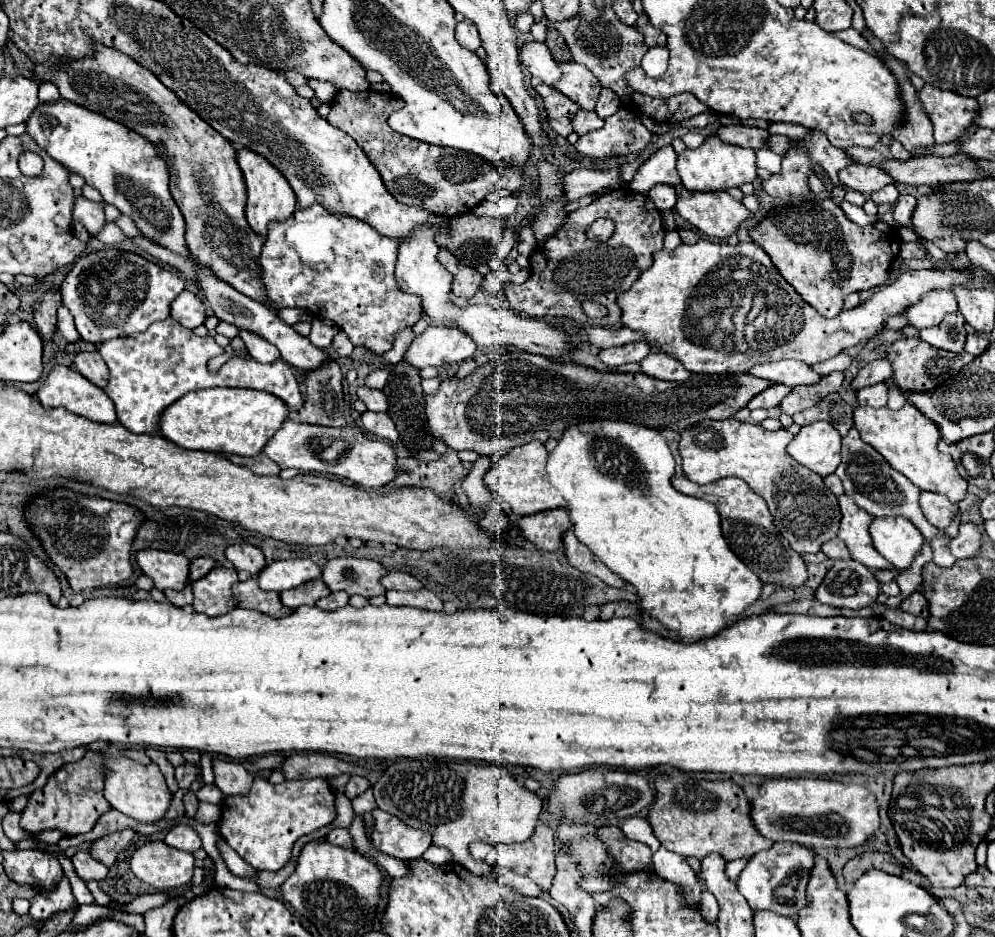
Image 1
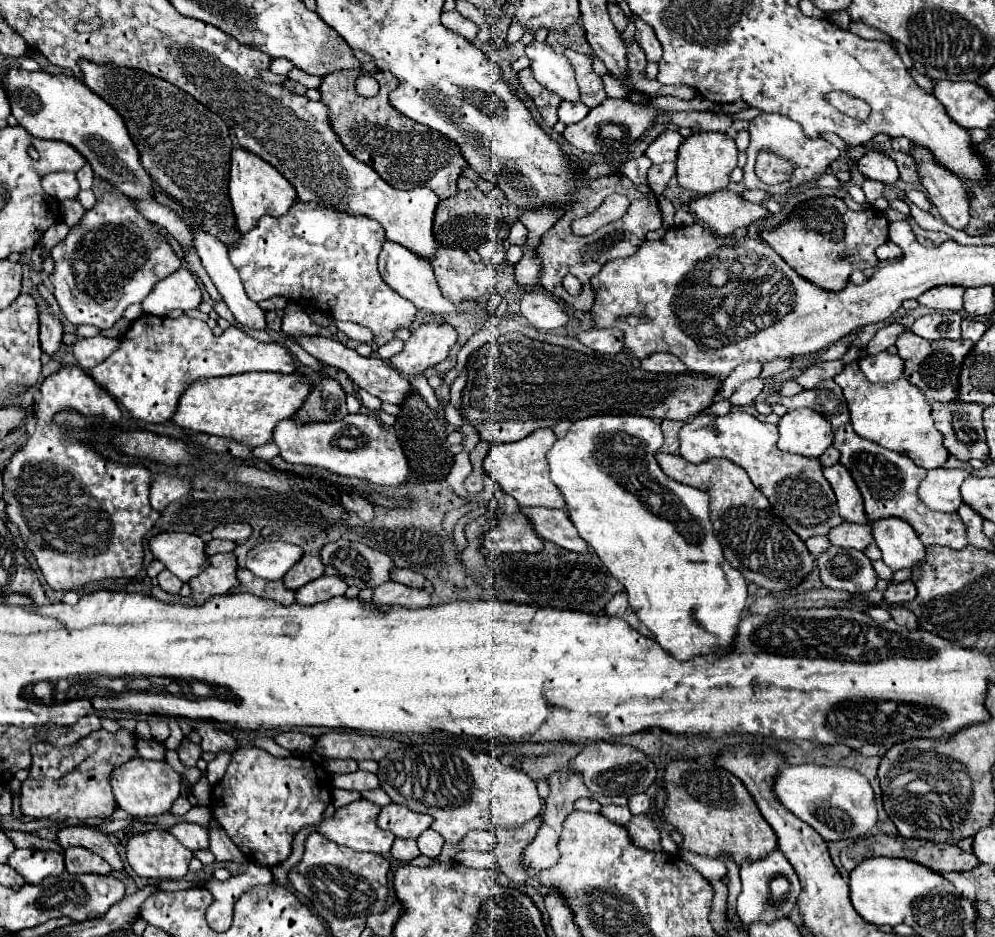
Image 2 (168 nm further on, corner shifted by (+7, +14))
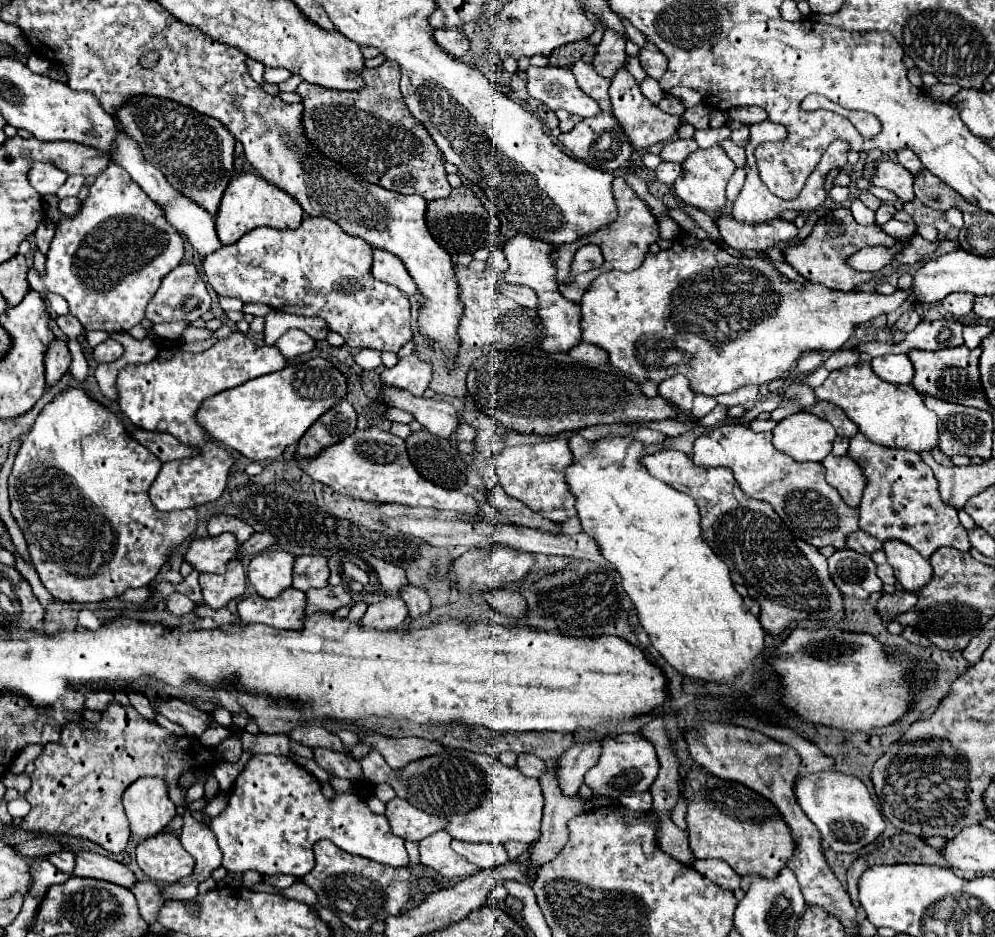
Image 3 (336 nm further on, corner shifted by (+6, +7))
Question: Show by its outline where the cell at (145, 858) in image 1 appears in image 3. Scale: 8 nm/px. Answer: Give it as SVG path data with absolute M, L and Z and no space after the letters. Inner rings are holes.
M162 831L136 847L140 869L154 881L176 883L194 869L194 857L182 847L178 835Z

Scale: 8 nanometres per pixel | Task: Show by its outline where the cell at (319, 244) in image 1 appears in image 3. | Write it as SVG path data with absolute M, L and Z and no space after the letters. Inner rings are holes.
M304 217L298 229L276 231L270 227L258 227L246 233L240 241L224 245L204 259L206 281L218 295L236 297L242 303L264 303L284 313L302 317L320 317L326 321L330 331L344 337L348 347L354 349L378 349L398 353L404 343L412 339L410 329L410 303L406 295L382 281L372 277L372 247L358 237L344 233L328 217Z

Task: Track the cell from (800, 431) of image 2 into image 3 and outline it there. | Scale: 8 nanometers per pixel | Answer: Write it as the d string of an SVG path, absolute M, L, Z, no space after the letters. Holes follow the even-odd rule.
M796 413L782 419L772 435L774 447L796 461L822 461L832 451L836 431L828 421L812 413Z

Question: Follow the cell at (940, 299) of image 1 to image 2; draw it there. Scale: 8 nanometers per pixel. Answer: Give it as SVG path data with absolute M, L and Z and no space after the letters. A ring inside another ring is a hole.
M935 286L921 294L917 302L931 310L961 310L963 308L963 286Z

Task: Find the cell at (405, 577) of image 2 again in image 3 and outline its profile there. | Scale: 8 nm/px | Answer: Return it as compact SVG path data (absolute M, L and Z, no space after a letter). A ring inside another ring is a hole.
M406 585L400 591L400 597L404 599L404 603L408 605L408 617L410 619L418 619L422 615L426 615L430 611L430 597L424 589L414 587L414 585Z

